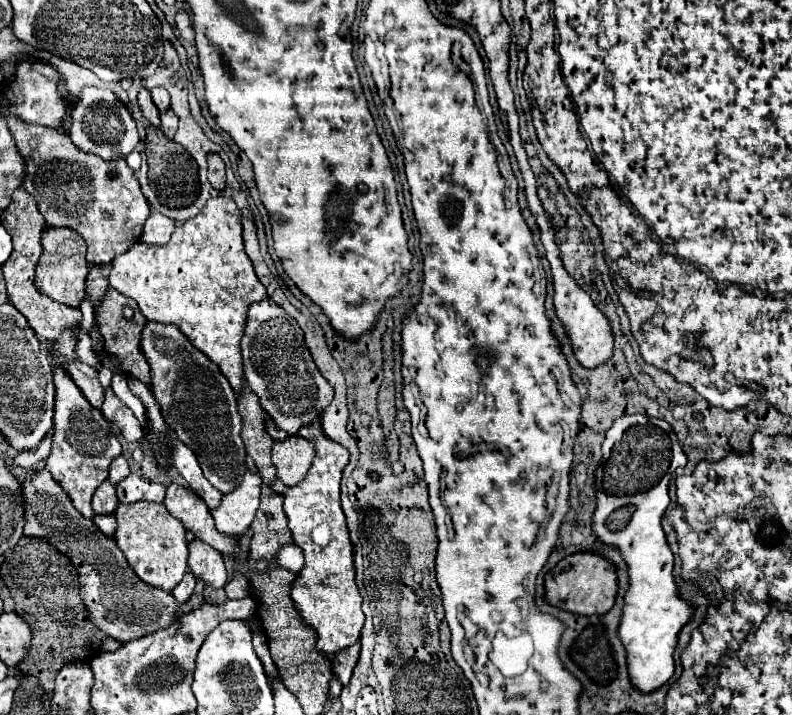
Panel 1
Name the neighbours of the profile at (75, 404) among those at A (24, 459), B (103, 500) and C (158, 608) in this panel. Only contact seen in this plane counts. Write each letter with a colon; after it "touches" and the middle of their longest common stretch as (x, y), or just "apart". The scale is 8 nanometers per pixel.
A: touches (50, 448)
B: touches (94, 494)
C: touches (66, 494)

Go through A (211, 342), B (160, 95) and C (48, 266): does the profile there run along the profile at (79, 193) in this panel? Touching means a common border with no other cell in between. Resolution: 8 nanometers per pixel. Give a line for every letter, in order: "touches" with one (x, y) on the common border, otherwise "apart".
A: touches (125, 251)
B: apart
C: touches (79, 234)

